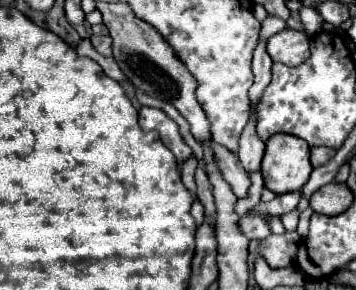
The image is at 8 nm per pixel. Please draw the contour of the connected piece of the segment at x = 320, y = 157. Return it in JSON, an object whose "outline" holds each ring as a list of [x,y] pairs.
{"outline":[[[313,147],[313,149],[311,149],[311,165],[313,165],[313,167],[325,165],[333,155],[335,155],[335,149],[327,149],[327,147]]]}

